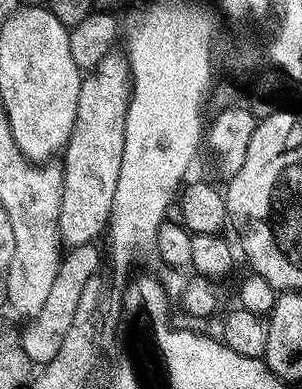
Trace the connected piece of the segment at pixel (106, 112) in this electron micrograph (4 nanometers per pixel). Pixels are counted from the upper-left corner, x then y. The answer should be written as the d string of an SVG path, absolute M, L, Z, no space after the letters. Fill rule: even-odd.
M117 51L106 54L105 58L97 64L96 69L90 69L81 78L79 87L79 103L75 103L75 127L69 136L69 142L65 144L63 150L63 164L61 165L61 174L63 175L63 203L59 203L59 231L61 232L62 242L66 246L87 245L96 242L97 236L104 234L109 228L109 216L111 215L111 203L115 199L115 183L119 183L119 166L123 164L123 135L127 127L127 107L129 106L129 96L133 94L133 79L129 76L128 56L121 57Z

